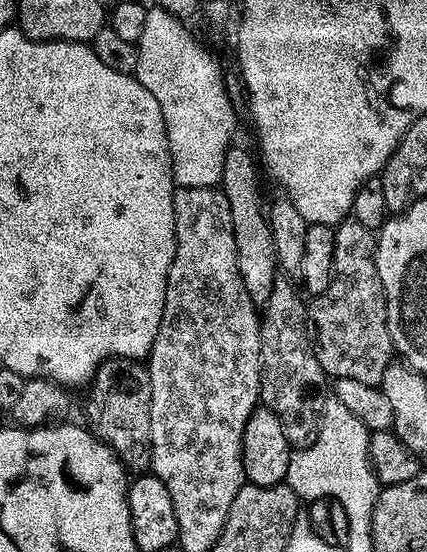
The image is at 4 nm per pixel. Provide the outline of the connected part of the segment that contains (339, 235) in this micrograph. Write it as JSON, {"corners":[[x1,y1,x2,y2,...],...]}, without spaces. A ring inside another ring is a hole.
{"corners":[[352,216,337,223,333,235,333,279,307,310,317,359,330,379,350,378,380,386,395,351,387,328,387,304,377,271,377,240,374,231,363,228]]}

